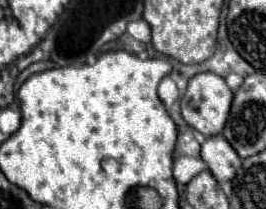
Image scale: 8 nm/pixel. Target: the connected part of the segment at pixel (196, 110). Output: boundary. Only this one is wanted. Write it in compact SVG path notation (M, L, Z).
M214 72L196 74L182 96L182 118L204 136L216 136L222 132L232 104L234 92L228 88L222 76Z

